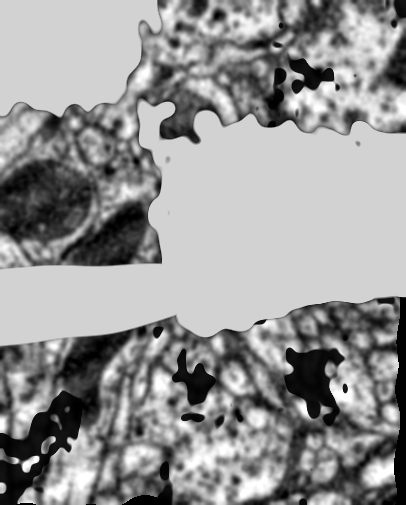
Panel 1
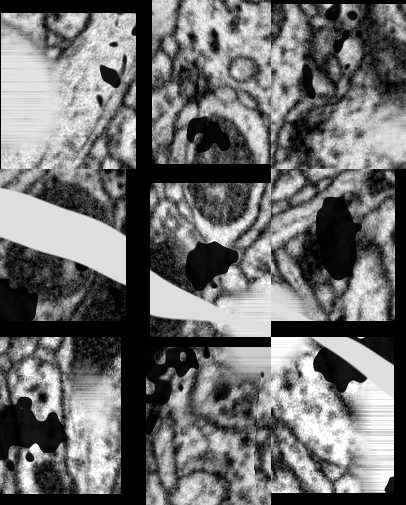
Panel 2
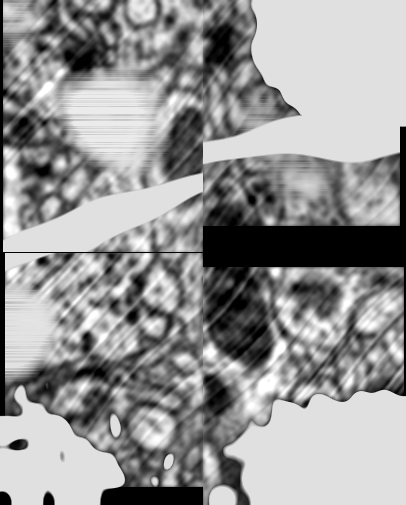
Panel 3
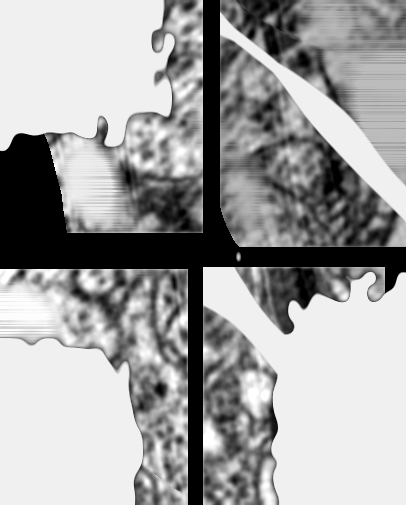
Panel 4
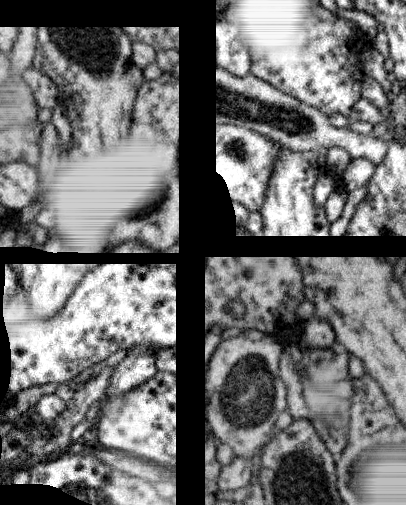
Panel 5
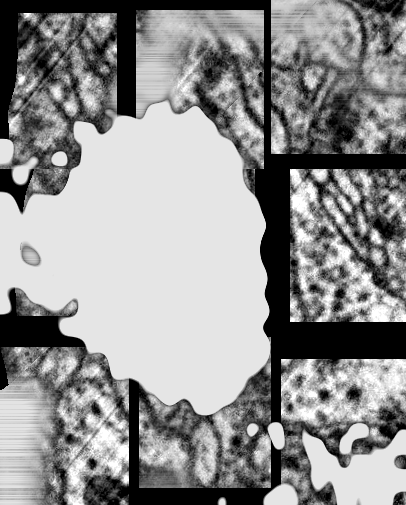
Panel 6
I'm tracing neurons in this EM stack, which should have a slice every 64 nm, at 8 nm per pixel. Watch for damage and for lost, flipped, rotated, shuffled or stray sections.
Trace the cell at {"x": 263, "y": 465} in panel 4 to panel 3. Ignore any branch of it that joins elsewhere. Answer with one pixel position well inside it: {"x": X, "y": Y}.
{"x": 209, "y": 481}

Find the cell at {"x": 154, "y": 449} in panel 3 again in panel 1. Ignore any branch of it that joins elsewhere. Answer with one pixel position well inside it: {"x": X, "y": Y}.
{"x": 136, "y": 460}

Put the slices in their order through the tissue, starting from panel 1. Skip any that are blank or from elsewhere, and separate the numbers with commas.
1, 2, 5, 3, 6, 4

